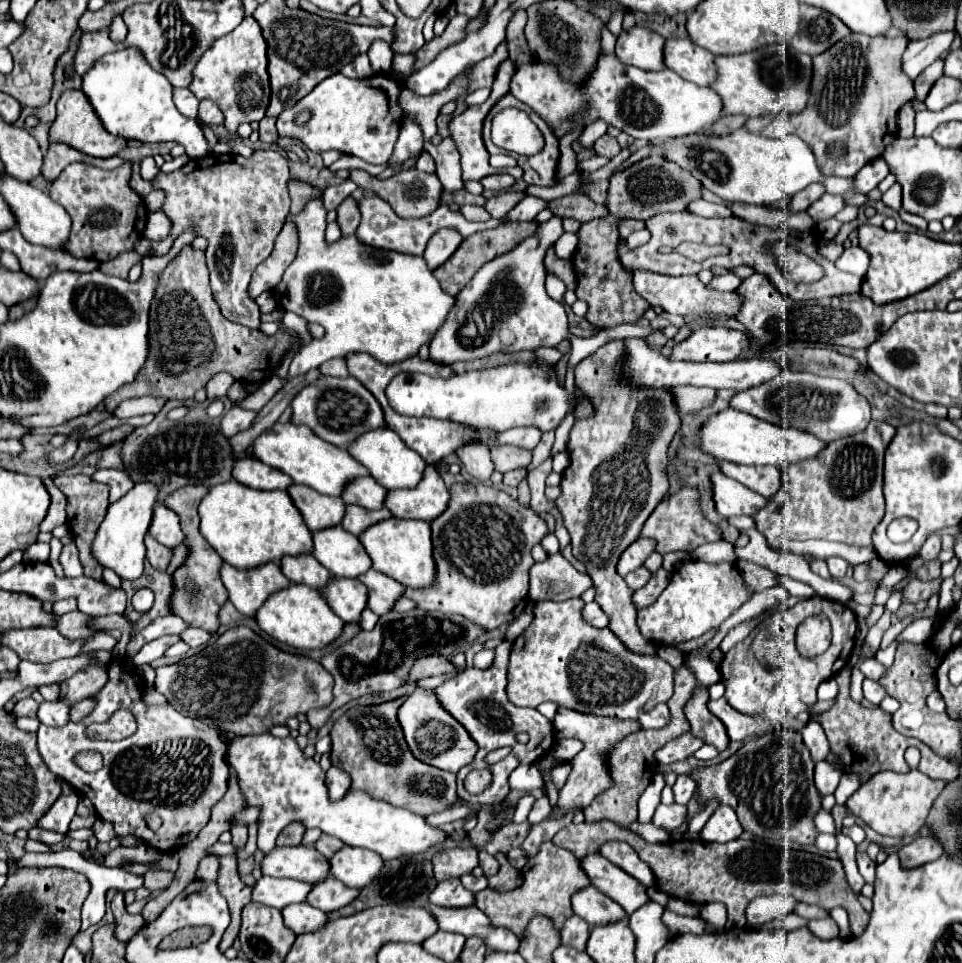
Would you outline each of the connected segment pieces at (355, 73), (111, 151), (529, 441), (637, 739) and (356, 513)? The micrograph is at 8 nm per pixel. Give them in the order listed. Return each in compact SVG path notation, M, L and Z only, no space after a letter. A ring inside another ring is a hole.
M356 56L350 64L346 64L342 70L342 74L346 74L348 78L358 78L358 80L364 80L368 76L374 76L372 72L372 66L368 62L368 56Z
M64 90L60 100L58 100L58 116L50 128L50 140L60 140L68 146L74 146L76 150L88 154L88 156L114 156L118 154L122 148L126 148L126 140L124 138L116 138L112 136L104 124L100 122L100 118L96 116L88 96L84 96L82 90Z
M522 426L522 428L512 428L512 430L506 430L498 436L496 444L514 444L514 446L520 446L520 448L534 448L542 438L542 432L540 428L536 426Z
M676 694L670 698L668 702L670 706L670 712L672 712L672 718L668 722L668 726L660 728L660 730L640 730L640 732L634 732L632 736L624 738L616 750L610 752L610 768L612 768L612 778L614 778L614 786L608 788L604 794L600 794L590 806L588 806L588 812L586 812L586 822L592 824L592 822L598 822L598 820L610 820L614 824L618 824L620 828L628 828L634 820L636 820L636 804L638 804L638 798L640 794L646 790L646 786L650 784L650 778L654 776L654 770L656 770L656 758L654 758L654 752L658 748L662 748L664 744L668 744L670 740L690 732L690 724L684 716L684 702L682 700L676 700Z
M352 506L352 508L348 508L348 512L346 512L346 516L344 516L342 528L348 530L350 534L354 534L354 536L360 536L360 534L362 534L366 528L370 528L372 524L378 524L378 522L388 520L388 518L392 518L392 512L390 512L388 508L380 508L380 510L376 510L376 512L368 512L366 508L356 508L356 506Z

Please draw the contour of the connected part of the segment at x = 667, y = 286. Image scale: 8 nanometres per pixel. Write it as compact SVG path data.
M636 272L634 290L652 306L662 306L668 314L678 316L736 316L744 304L744 296L738 290L720 292L706 286L696 274L690 276L662 276L654 272Z

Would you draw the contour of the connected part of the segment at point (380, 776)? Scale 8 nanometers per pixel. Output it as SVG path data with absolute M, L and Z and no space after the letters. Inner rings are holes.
M406 696L382 702L382 704L372 704L372 706L354 706L350 710L346 710L336 722L334 728L330 732L332 738L332 752L330 758L334 762L334 756L338 760L338 766L348 772L352 784L350 784L350 792L354 790L364 790L368 792L372 798L376 800L384 800L392 806L400 806L406 808L418 816L430 816L430 814L438 814L450 806L454 806L458 802L458 794L456 794L456 774L444 772L440 768L428 766L420 760L416 760L404 740L404 732L402 726L398 722L398 708L400 704L406 700Z

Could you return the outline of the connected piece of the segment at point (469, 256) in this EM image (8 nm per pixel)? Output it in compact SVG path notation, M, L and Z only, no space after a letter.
M504 220L500 226L492 228L492 230L482 230L482 232L476 232L468 238L462 240L460 248L452 254L452 260L448 260L444 266L436 268L434 270L434 276L438 278L440 286L444 288L444 292L448 292L450 296L456 296L466 284L468 280L472 280L472 276L490 260L494 260L496 256L502 256L502 254L508 254L512 252L522 240L526 240L528 236L532 236L538 228L538 222L536 220L530 220L530 222L516 222L516 220Z

